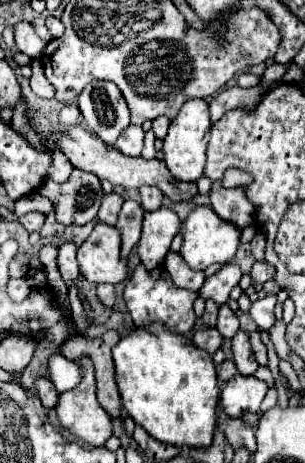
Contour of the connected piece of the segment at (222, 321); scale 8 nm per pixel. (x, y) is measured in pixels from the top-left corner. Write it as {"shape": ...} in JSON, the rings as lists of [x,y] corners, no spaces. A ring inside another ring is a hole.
{"shape":[[[221,305],[221,307],[219,307],[217,329],[219,329],[219,333],[221,333],[223,337],[227,337],[227,339],[231,339],[231,337],[237,333],[237,329],[239,329],[239,319],[237,319],[237,315],[235,315],[227,305]]]}

